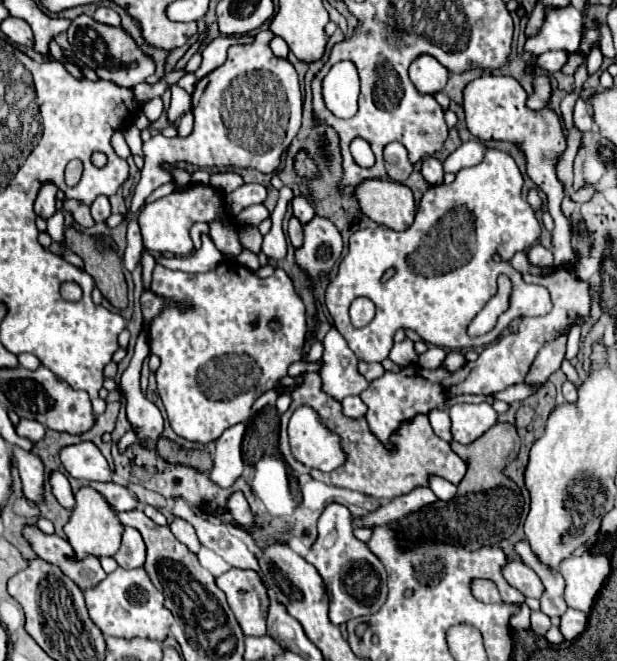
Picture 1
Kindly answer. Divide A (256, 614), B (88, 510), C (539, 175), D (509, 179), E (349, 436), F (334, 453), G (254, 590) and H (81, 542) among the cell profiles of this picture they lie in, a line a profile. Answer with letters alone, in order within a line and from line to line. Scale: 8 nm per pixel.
A G
B H
C
D
E
F

